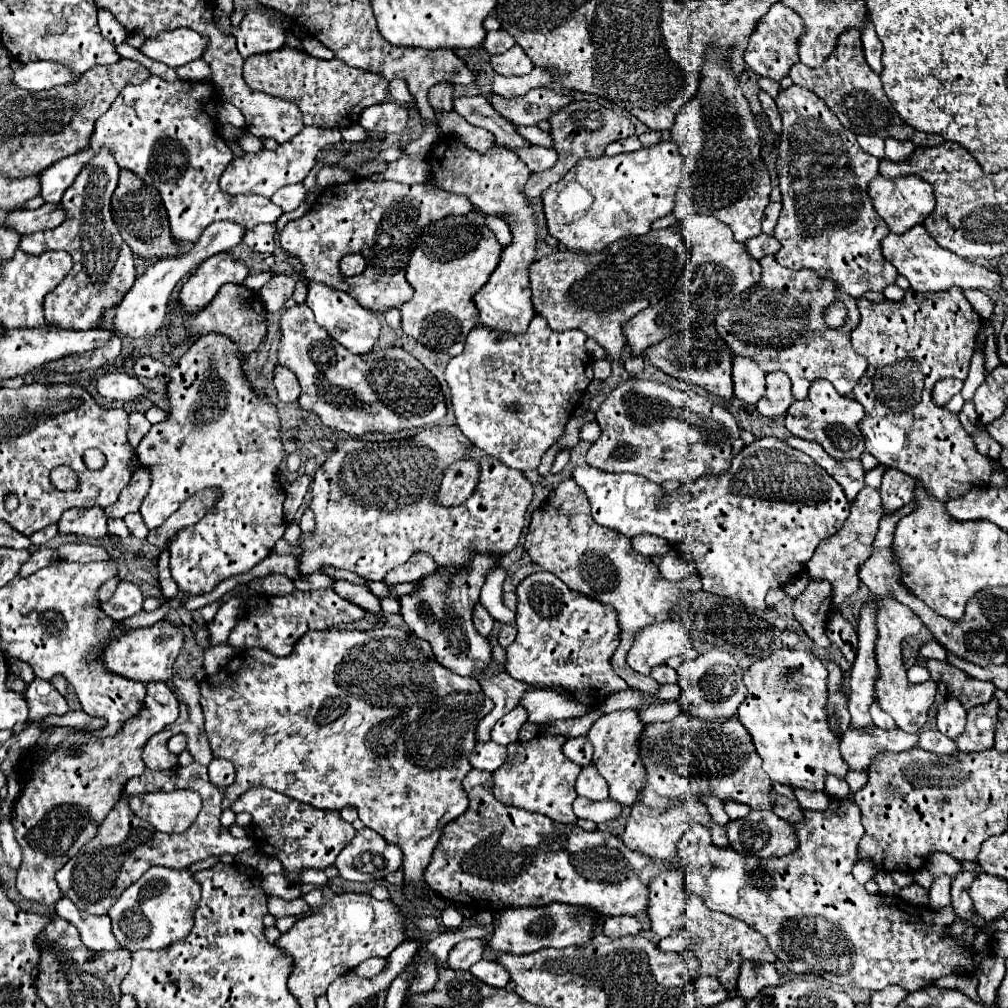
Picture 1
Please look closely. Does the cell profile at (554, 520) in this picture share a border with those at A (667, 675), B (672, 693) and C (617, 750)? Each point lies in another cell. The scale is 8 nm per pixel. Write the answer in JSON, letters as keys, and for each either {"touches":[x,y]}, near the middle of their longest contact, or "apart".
{"A":{"touches":[654,679]},"B":{"touches":[660,700]},"C":{"touches":[639,717]}}

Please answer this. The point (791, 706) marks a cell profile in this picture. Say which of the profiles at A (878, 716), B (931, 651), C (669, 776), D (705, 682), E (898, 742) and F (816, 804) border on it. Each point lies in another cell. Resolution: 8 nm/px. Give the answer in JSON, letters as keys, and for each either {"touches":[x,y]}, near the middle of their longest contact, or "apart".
{"A":"apart","B":"apart","C":{"touches":[754,747]},"D":{"touches":[746,689]},"E":{"touches":[841,753]},"F":{"touches":[808,789]}}

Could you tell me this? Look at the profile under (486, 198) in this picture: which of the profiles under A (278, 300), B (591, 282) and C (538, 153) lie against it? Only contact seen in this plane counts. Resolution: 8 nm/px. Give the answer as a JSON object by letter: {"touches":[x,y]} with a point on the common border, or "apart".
{"A":"apart","B":{"touches":[530,288]},"C":{"touches":[522,160]}}

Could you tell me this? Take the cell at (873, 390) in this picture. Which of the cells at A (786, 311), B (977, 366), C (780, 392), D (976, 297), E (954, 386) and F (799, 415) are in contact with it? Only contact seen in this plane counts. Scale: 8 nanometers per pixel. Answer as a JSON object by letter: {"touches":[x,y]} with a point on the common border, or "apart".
{"A":{"touches":[855,351]},"B":{"touches":[969,365]},"C":"apart","D":{"touches":[973,306]},"E":{"touches":[933,387]},"F":{"touches":[860,420]}}

